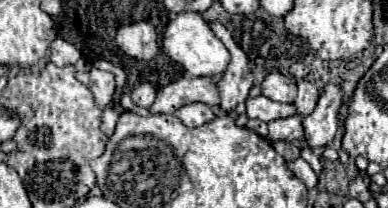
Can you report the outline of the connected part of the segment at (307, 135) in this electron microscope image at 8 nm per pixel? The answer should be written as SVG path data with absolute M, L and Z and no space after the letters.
M326 86L324 94L318 100L318 106L312 114L302 118L304 126L304 140L310 148L326 146L332 142L336 130L338 130L338 108L342 102L342 90L340 86Z

